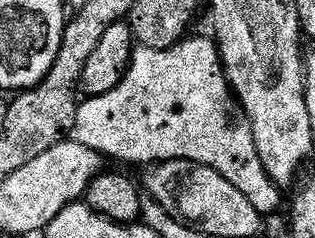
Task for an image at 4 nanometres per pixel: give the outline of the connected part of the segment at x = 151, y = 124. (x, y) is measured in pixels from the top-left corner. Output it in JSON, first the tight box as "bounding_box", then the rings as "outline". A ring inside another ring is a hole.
{"bounding_box":[71,36,282,211],"outline":[[[186,36],[170,49],[134,48],[129,68],[120,83],[111,91],[98,97],[85,97],[78,104],[77,114],[73,116],[71,139],[83,147],[91,147],[91,151],[100,153],[102,158],[114,157],[125,165],[152,167],[161,161],[175,159],[199,161],[219,171],[223,179],[235,183],[235,187],[251,199],[251,207],[262,211],[277,209],[281,205],[282,186],[267,175],[255,151],[255,139],[248,124],[233,121],[229,114],[231,90],[225,77],[225,67],[221,64],[221,55],[217,52],[217,42],[193,36]]]}

